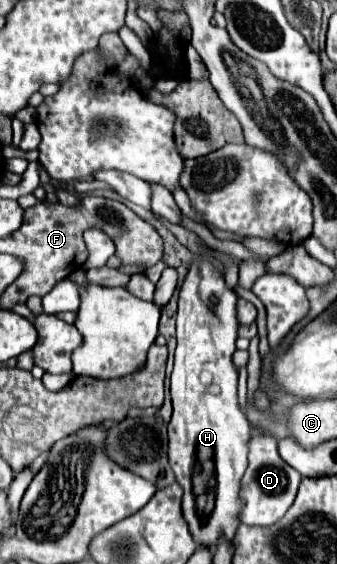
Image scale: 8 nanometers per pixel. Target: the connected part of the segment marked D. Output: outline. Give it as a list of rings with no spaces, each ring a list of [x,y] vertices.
[[[273,436],[253,438],[249,442],[249,468],[241,482],[241,496],[245,500],[241,522],[249,526],[275,524],[281,516],[285,516],[285,512],[293,504],[299,482],[301,482],[301,476],[297,476],[297,472],[293,472],[293,468],[289,468],[289,464],[281,460],[277,452],[277,440]]]

